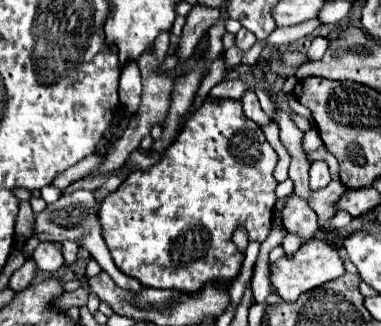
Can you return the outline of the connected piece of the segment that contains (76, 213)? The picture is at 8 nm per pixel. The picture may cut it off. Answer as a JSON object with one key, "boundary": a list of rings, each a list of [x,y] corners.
{"boundary":[[[78,190],[78,192],[72,192],[72,194],[64,194],[56,204],[48,204],[44,212],[36,214],[36,234],[40,234],[40,240],[74,240],[74,242],[82,242],[82,248],[86,248],[90,252],[90,256],[102,266],[104,272],[110,274],[110,278],[122,288],[122,290],[128,290],[130,294],[140,294],[144,290],[144,286],[122,274],[114,262],[112,262],[112,256],[110,256],[110,250],[106,246],[106,240],[102,238],[102,224],[100,224],[100,218],[98,218],[98,202],[94,198],[94,192],[88,192],[88,190]]]}

